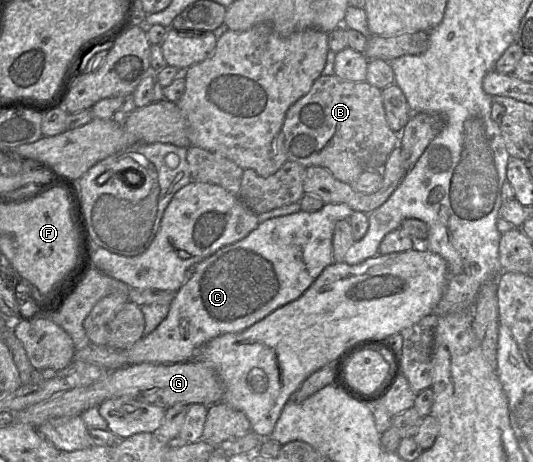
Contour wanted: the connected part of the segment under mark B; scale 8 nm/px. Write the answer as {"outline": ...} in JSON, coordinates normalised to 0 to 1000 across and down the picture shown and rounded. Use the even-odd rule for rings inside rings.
{"outline":[[[602,162],[582,195],[548,225],[531,262],[538,344],[568,361],[612,364],[636,392],[660,398],[685,370],[715,370],[735,325],[749,316],[749,290],[732,279],[717,219],[717,195],[687,175],[645,173],[632,162]]]}

